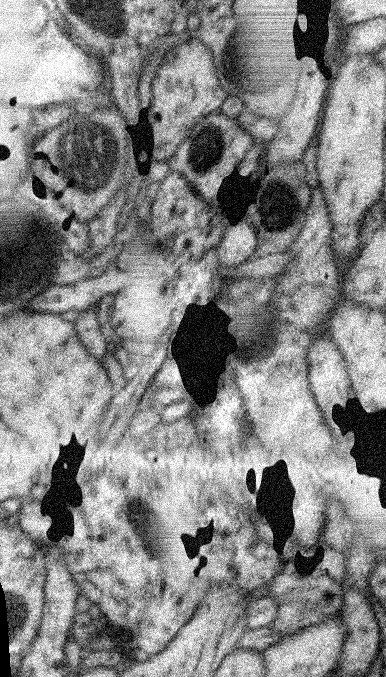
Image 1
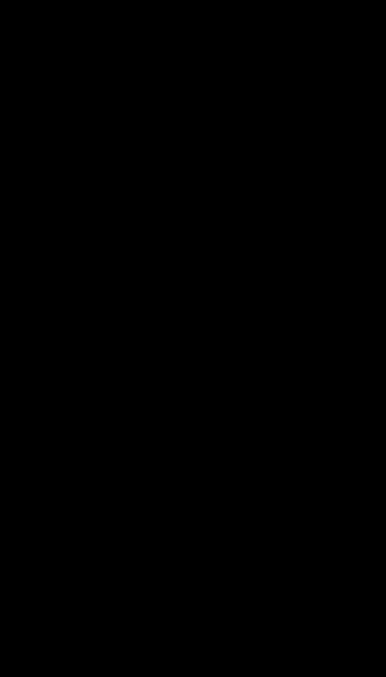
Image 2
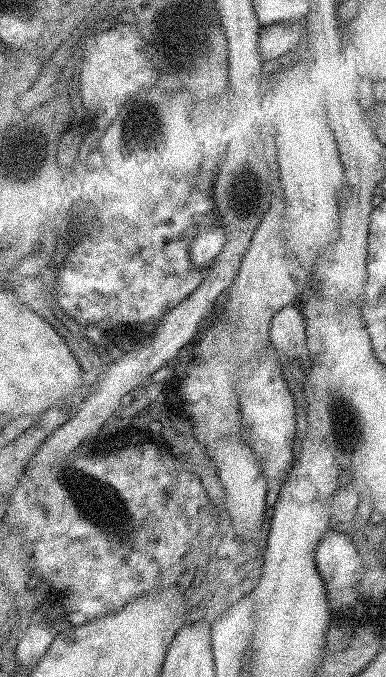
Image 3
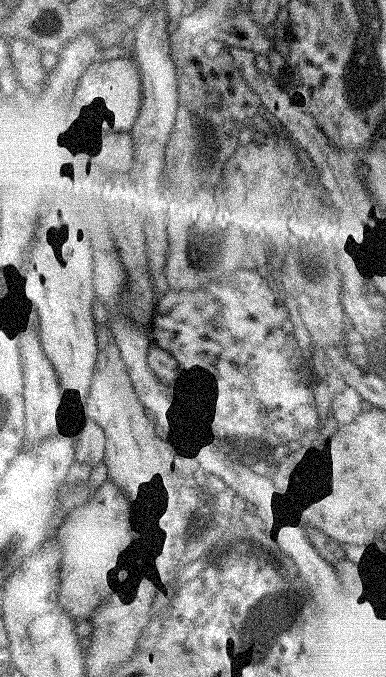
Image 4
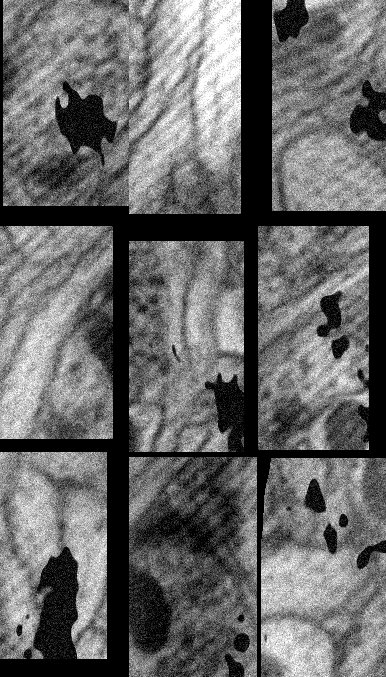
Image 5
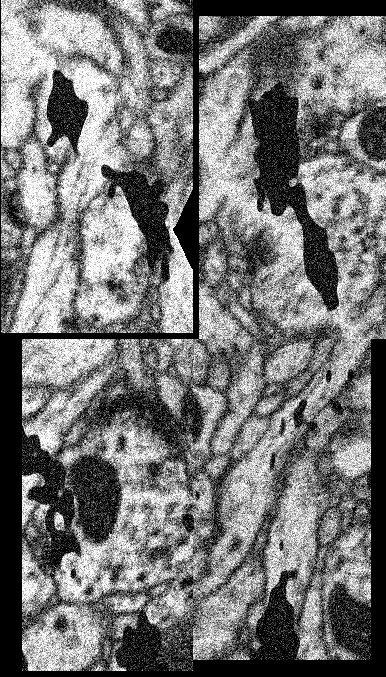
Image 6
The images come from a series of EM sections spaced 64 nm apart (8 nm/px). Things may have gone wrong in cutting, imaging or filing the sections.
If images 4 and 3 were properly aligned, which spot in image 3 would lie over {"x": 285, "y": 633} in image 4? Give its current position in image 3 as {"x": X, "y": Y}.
{"x": 87, "y": 520}

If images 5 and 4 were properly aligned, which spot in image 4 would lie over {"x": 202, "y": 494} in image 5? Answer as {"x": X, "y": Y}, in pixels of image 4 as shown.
{"x": 222, "y": 519}

